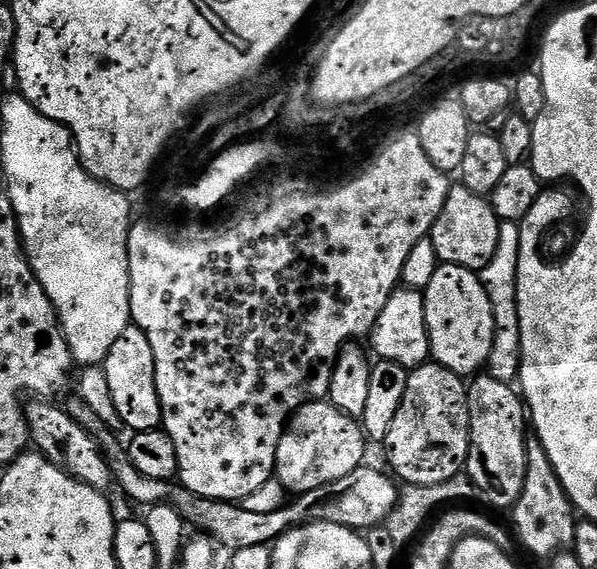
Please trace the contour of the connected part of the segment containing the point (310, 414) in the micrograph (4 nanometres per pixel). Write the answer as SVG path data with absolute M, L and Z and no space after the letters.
M328 400L306 402L289 419L285 434L279 440L276 481L285 485L286 491L293 496L323 488L323 484L343 480L343 476L360 468L366 461L365 446L365 431L358 419L347 416Z

